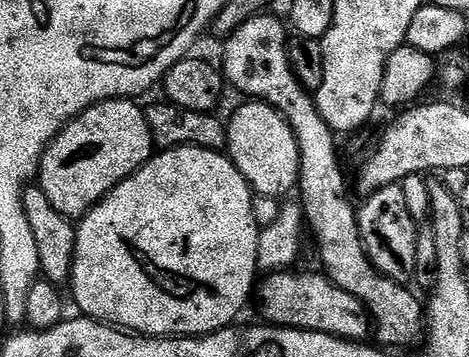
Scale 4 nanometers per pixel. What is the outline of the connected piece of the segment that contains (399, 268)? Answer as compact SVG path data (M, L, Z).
M391 183L367 196L359 204L356 220L360 226L360 236L364 242L370 261L386 277L408 285L413 282L416 273L416 233L418 221L406 206L406 193L403 186Z

